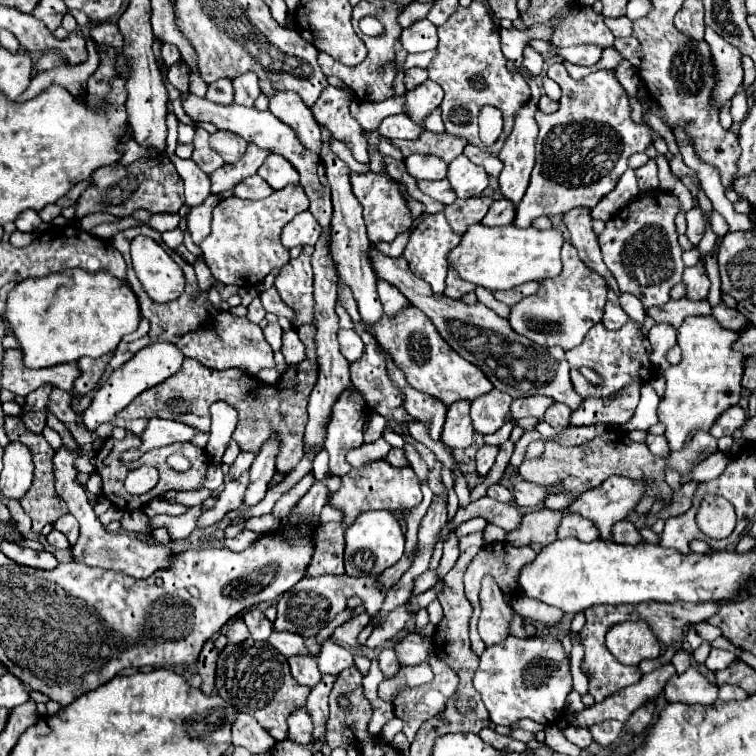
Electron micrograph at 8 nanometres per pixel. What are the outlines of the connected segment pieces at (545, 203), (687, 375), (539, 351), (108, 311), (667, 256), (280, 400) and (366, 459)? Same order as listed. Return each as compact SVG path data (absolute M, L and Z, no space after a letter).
M551 62L547 68L547 76L555 80L563 94L559 100L559 110L555 114L543 114L537 112L535 120L539 126L539 136L537 136L537 162L531 174L531 184L517 206L517 216L515 216L515 226L519 228L529 228L535 218L539 216L555 216L555 214L565 214L569 208L593 208L603 196L607 196L619 182L621 174L629 168L627 160L635 152L643 152L651 140L649 126L635 124L629 114L629 100L621 84L617 84L615 76L611 70L597 70L581 80L573 80L567 74L567 68L563 62Z
M713 316L687 318L677 330L677 344L683 350L683 360L663 374L667 388L657 408L659 422L667 428L665 436L671 450L681 450L693 430L709 430L727 408L739 402L745 356L731 350L735 340L737 332L721 328Z
M371 246L369 260L373 264L375 276L395 284L413 306L423 310L431 318L431 322L437 326L437 332L441 334L441 338L455 352L459 352L465 360L479 366L497 390L503 390L513 396L547 394L553 400L569 404L571 408L577 408L581 404L581 396L573 390L573 384L569 378L569 362L565 360L565 350L561 350L557 346L545 348L545 346L533 344L525 336L519 336L517 332L513 332L513 328L509 326L509 320L501 318L491 308L483 306L479 302L473 306L467 306L461 300L451 300L443 294L441 296L433 294L429 284L425 284L425 280L417 278L409 270L403 256L391 258L391 256L385 256L383 252L379 252L375 246Z
M73 268L51 276L27 278L19 282L7 296L7 306L3 316L9 322L11 332L19 342L19 350L23 352L23 364L27 368L47 368L55 364L73 362L83 356L99 358L107 352L113 352L121 342L121 338L137 328L141 314L135 294L121 280L117 280L109 272L91 274L81 268Z
M647 192L629 204L623 210L623 216L609 220L599 236L603 262L615 276L619 288L637 296L645 308L669 302L671 288L681 282L685 266L675 230L675 216L679 210L681 202L677 196L669 192Z
M315 324L299 326L299 338L307 348L307 360L297 366L289 366L287 372L279 378L275 386L263 384L259 378L249 376L241 370L211 370L197 362L195 358L185 358L181 370L173 374L165 384L157 384L157 388L149 388L149 392L141 392L127 408L119 412L123 420L137 418L169 418L189 426L195 426L201 432L209 432L211 418L209 406L217 400L225 400L239 410L239 424L233 434L239 448L245 452L259 452L261 444L275 432L281 440L281 450L277 454L277 470L289 472L303 458L303 432L305 432L305 404L309 400L309 392L317 382L317 354L315 354Z
M383 438L377 440L377 442L369 442L369 444L363 444L361 448L355 448L347 454L347 462L353 466L353 468L361 468L373 460L381 460L387 456L387 452L391 450L391 444L387 444Z

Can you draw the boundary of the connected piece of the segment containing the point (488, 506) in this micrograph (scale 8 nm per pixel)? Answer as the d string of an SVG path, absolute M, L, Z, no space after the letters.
M483 496L475 502L471 502L467 508L459 508L457 514L455 514L455 522L453 524L447 524L441 532L441 538L451 530L451 528L457 528L457 524L465 522L465 520L471 520L471 518L485 518L489 524L497 524L501 526L505 532L511 532L519 526L521 522L521 516L523 512L513 506L513 504L501 504L497 500L491 500L489 496Z

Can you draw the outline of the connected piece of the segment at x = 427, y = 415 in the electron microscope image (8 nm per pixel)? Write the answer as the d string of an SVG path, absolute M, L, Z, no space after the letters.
M381 348L381 352L385 354L385 360L387 360L387 374L389 374L389 380L393 380L393 384L401 390L403 394L403 408L415 418L415 420L421 420L431 438L435 442L439 442L439 432L443 428L443 422L445 422L445 404L435 400L433 396L423 394L423 392L417 392L407 380L405 380L405 374L401 372L401 368L397 368L397 364L393 364L393 360L389 360L389 354L385 352L385 348Z

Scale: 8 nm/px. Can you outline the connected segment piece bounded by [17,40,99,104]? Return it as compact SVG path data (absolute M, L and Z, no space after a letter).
M87 40L87 52L89 52L89 58L87 62L83 64L77 64L77 66L63 66L63 68L53 68L49 72L43 72L43 74L37 74L27 92L23 92L17 102L23 104L35 96L39 96L45 88L49 88L51 84L59 84L63 86L65 90L69 90L71 94L79 94L81 90L85 92L85 86L87 86L87 78L97 70L99 66L99 56L97 56L97 48L95 48L95 42L93 40Z

